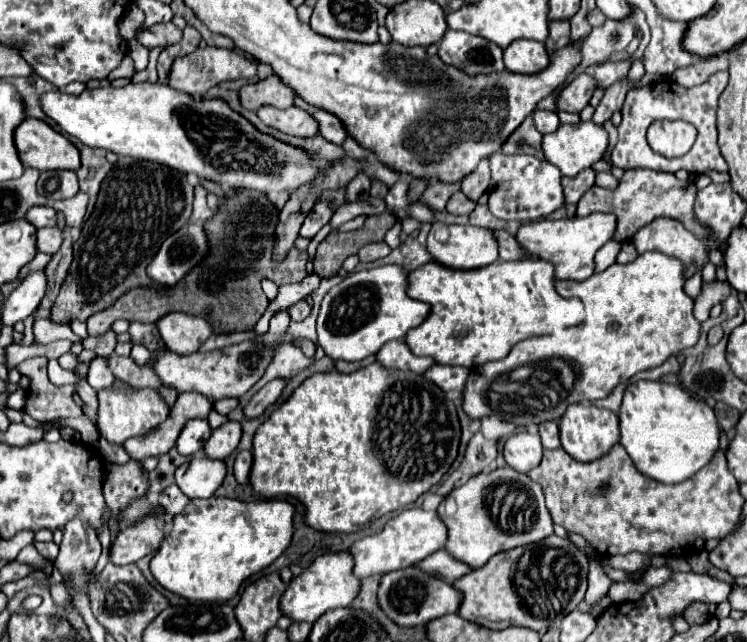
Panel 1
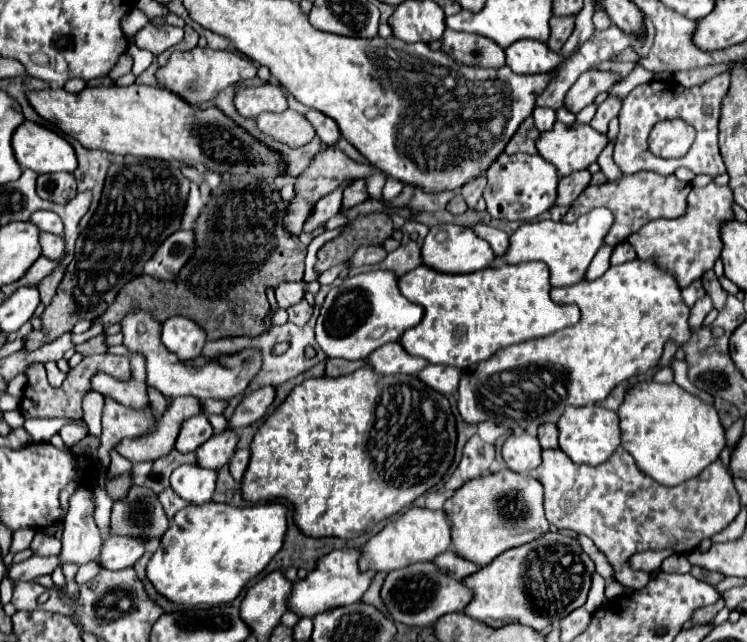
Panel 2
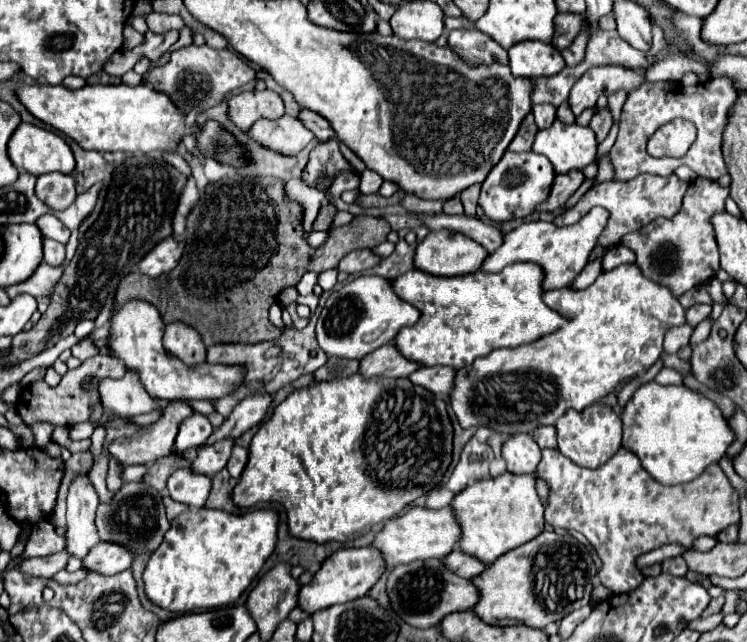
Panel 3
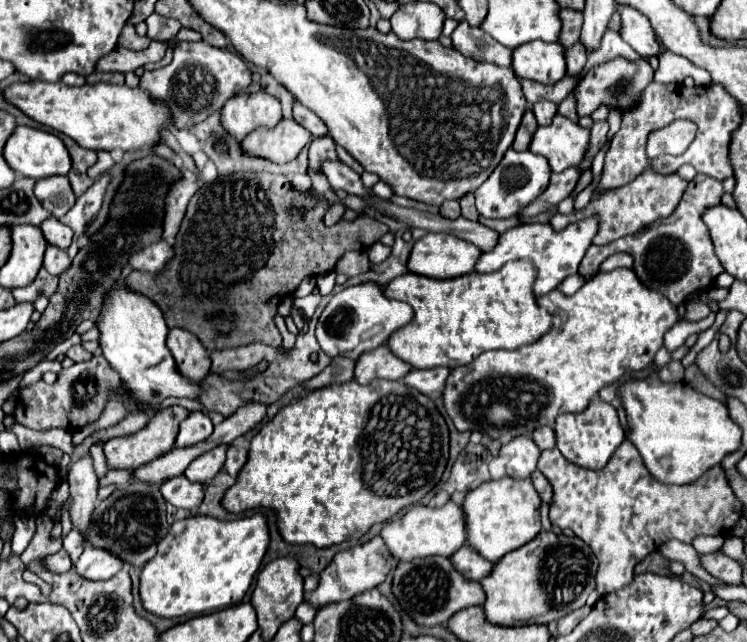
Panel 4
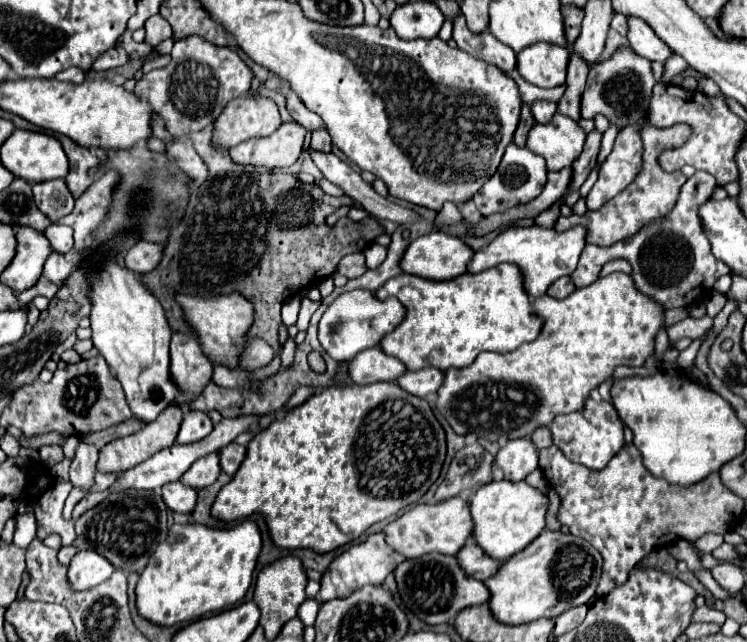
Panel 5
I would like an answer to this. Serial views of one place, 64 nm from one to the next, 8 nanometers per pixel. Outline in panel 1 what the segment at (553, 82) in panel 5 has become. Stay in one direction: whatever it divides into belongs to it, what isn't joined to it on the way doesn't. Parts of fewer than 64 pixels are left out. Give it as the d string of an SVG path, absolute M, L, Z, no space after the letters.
M516 40L504 50L504 64L518 74L536 74L550 64L550 54L542 42Z

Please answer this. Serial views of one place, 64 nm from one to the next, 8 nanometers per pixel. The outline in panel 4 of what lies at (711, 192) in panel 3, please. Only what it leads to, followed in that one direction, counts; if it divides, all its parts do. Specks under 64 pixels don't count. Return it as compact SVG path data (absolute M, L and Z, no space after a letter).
M696 174L694 180L688 182L678 208L668 218L660 218L660 220L652 222L650 226L642 228L640 232L636 232L632 236L624 236L612 244L606 244L606 246L592 244L580 262L578 274L584 278L592 278L592 276L596 276L600 264L610 254L628 252L634 258L632 270L636 272L640 282L644 286L660 292L662 296L666 296L670 300L670 304L674 304L674 306L684 304L692 294L710 290L716 276L724 272L724 266L720 264L720 260L714 254L714 248L712 248L712 242L708 236L708 228L704 228L704 222L702 222L702 212L706 212L706 208L710 208L710 206L720 204L722 192L724 190L722 190L720 180L706 176L706 174Z

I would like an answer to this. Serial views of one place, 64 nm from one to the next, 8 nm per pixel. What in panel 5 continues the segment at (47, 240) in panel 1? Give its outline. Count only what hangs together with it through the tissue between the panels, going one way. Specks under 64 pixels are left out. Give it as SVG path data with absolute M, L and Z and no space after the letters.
M52 252L52 256L50 256L50 258L46 260L46 264L44 264L44 276L46 276L52 284L56 284L58 288L68 280L68 276L72 274L72 270L74 270L74 266L68 264L66 258L60 256L58 252Z

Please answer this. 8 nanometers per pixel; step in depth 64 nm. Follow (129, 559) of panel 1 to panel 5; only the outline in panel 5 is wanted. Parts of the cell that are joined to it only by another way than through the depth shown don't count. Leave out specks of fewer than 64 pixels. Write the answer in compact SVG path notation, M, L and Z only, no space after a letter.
M78 552L68 564L68 584L74 592L88 590L112 576L114 568L96 552Z

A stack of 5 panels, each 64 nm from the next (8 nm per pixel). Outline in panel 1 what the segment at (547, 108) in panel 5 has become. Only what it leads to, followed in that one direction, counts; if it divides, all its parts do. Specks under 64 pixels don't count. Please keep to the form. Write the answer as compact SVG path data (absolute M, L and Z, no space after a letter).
M536 110L536 112L534 112L534 124L536 124L538 132L542 132L542 134L552 134L552 132L556 132L556 128L560 126L560 120L558 120L556 112Z

